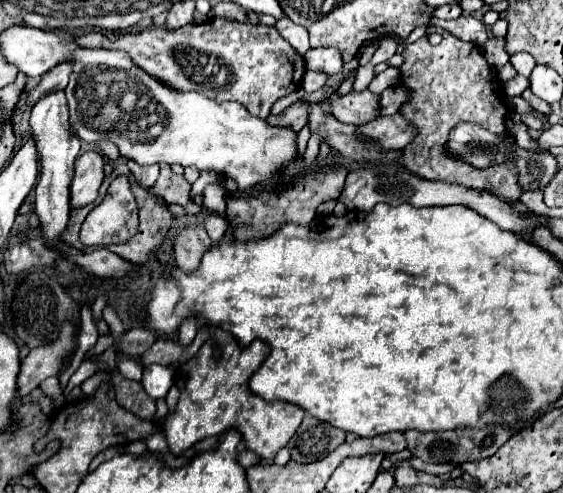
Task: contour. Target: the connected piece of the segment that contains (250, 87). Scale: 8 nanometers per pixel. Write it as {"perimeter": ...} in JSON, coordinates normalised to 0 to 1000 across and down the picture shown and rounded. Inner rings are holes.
{"perimeter":[[[371,39],[357,51],[329,51],[314,63],[265,55],[243,71],[162,63],[133,75],[144,95],[222,103],[233,124],[261,152],[293,168],[300,181],[332,189],[353,185],[378,205],[432,209],[442,229],[471,241],[481,213],[535,176],[542,152],[538,116],[478,51],[432,51],[403,39]]]}

